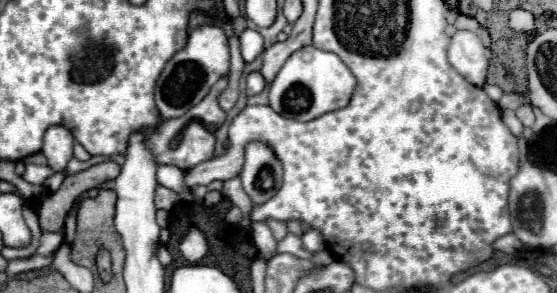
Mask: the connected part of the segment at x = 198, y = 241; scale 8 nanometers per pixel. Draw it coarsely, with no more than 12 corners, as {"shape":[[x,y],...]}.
{"shape":[[196,227],[180,241],[180,253],[192,265],[208,253],[208,241]]}

